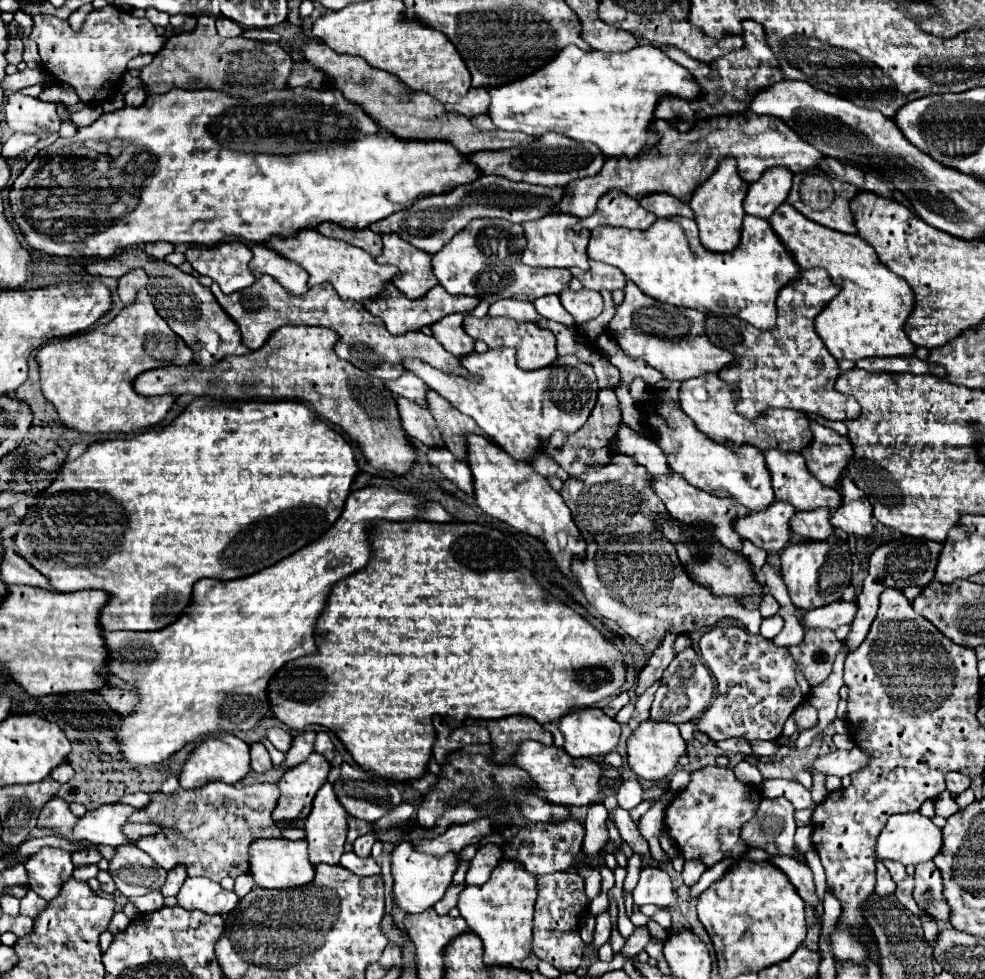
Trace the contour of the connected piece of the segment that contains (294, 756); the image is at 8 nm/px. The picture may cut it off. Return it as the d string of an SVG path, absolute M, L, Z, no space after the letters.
M312 731L298 733L292 741L292 747L286 751L284 765L286 767L296 767L298 763L302 763L314 751L314 737L316 737L316 733L312 733Z

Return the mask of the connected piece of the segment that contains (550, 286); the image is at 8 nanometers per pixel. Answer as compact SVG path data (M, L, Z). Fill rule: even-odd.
M506 221L480 223L482 227L476 235L464 229L456 237L452 237L452 241L448 241L448 245L440 249L440 253L432 255L434 275L450 295L480 297L488 299L488 303L496 299L534 301L536 297L560 295L564 289L568 289L568 283L572 279L572 273L568 269L532 269L520 261L520 253L526 245L522 225L512 225ZM500 233L508 237L500 237Z

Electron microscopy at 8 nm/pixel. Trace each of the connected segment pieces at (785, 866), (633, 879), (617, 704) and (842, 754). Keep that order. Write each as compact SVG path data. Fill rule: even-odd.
M772 857L770 859L778 869L782 869L790 883L798 889L798 895L804 899L804 903L808 907L816 907L820 903L818 895L816 895L816 885L812 879L812 871L806 865L800 865L798 861L794 861L792 857Z
M636 854L628 859L626 867L627 876L623 887L624 898L632 892L634 887L636 887L642 865L643 862L641 860L641 857Z
M628 692L619 694L603 709L604 713L609 717L614 718L616 714L629 702L629 699Z
M854 747L852 751L834 751L828 755L818 757L808 771L810 773L822 773L822 775L836 775L846 777L856 771L860 771L868 763L868 753L864 753L860 747Z

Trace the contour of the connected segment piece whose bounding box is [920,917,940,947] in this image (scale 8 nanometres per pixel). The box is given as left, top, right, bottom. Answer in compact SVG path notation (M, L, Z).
M920 917L922 919L922 925L924 925L924 935L926 935L926 941L934 947L936 941L938 941L938 935L940 935L940 927L936 923L930 921L930 917Z

